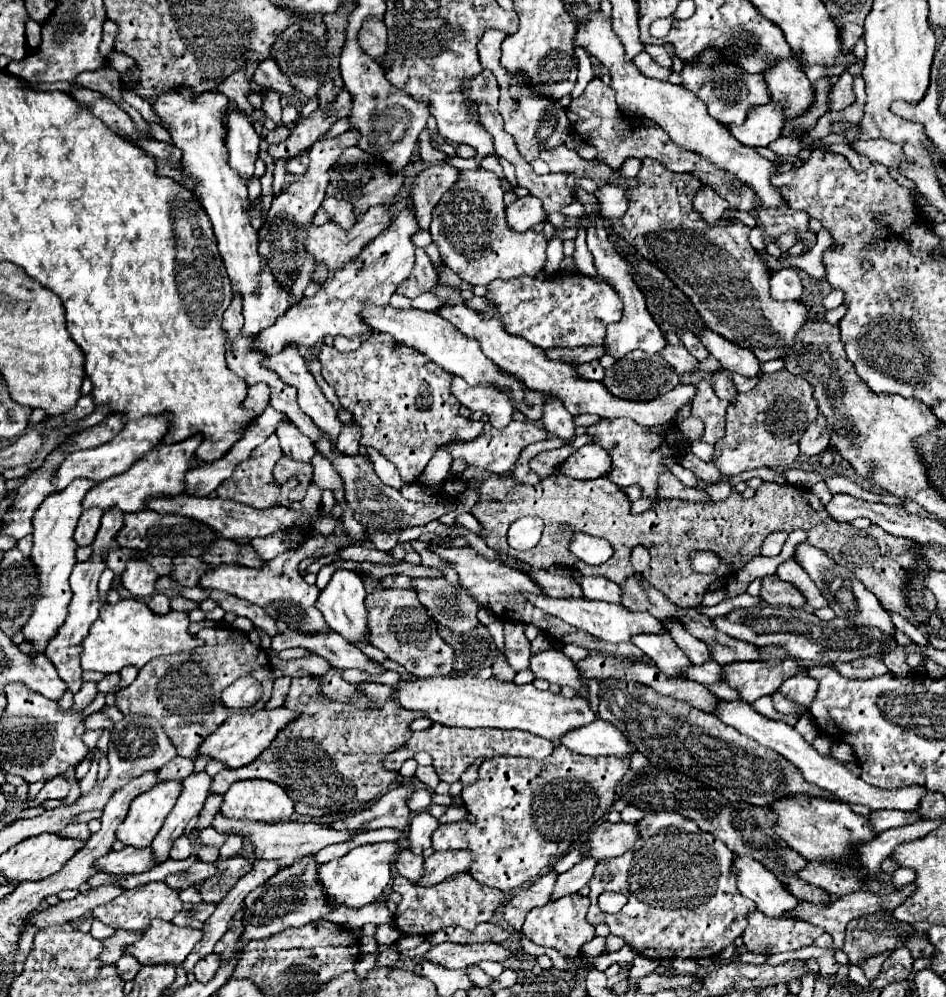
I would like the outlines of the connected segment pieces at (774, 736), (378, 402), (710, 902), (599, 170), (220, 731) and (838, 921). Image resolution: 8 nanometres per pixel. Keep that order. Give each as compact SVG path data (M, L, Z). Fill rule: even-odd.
M717 701L717 709L713 711L725 725L737 729L739 733L755 739L757 743L761 743L763 747L769 747L773 751L777 751L779 755L783 755L787 761L791 761L805 777L805 781L819 785L821 789L825 789L829 795L833 795L837 801L843 803L859 803L865 805L869 809L899 809L899 811L915 811L919 807L919 801L925 793L925 789L921 787L905 787L905 789L873 789L873 785L867 785L865 781L861 781L861 777L855 777L845 763L841 763L839 759L835 759L833 755L819 755L797 731L795 727L787 725L785 721L775 721L775 719L767 719L763 715L759 715L749 703L743 701Z
M371 335L359 349L341 353L333 345L319 351L325 381L335 389L339 403L361 427L361 447L377 449L401 473L405 483L415 483L433 451L449 441L475 439L483 423L459 415L459 401L449 391L453 375L429 361L421 351L393 341L389 335Z
M659 811L659 813L645 813L645 817L637 823L639 839L633 845L631 851L627 851L621 857L615 857L613 861L601 861L593 877L589 881L591 893L591 907L587 911L587 921L591 925L605 923L613 935L625 939L627 945L633 947L643 957L649 959L701 959L701 957L713 957L721 953L727 945L731 945L735 939L739 939L745 931L745 913L753 907L753 901L743 897L737 889L737 883L733 881L733 875L729 873L733 863L733 853L727 849L723 841L717 837L701 831L697 825L693 829L685 829L675 825L673 813ZM601 871L611 871L613 881L601 883L599 875ZM605 891L617 891L623 893L629 903L625 905L625 911L619 911L617 915L601 913L597 905L597 897Z
M565 143L555 147L555 149L543 149L539 153L539 157L549 165L549 171L551 173L571 173L575 177L601 177L605 179L607 183L611 181L617 181L617 173L619 171L611 171L611 169L605 169L605 165L597 165L597 161L585 161L581 159L575 151L567 149Z
M285 707L273 709L273 711L261 709L255 713L235 713L201 743L199 757L221 761L227 769L239 769L243 765L251 763L263 749L267 749L269 743L273 741L273 737L279 733L279 729L285 727L293 717L295 717L295 713Z
M913 883L907 885L907 887L903 887L901 891L893 891L891 895L875 895L875 893L869 893L869 891L849 893L849 895L845 895L845 897L839 897L839 899L831 901L829 905L827 905L827 903L815 905L815 903L811 903L811 901L799 899L799 905L789 911L789 917L799 919L799 921L807 921L807 923L817 925L817 927L823 927L823 929L833 937L833 951L839 951L839 949L843 947L847 923L849 923L851 919L857 919L857 917L863 917L863 915L869 915L869 913L877 913L877 911L895 909L897 905L901 905L901 903L905 901L905 897L909 897L911 891L913 891Z

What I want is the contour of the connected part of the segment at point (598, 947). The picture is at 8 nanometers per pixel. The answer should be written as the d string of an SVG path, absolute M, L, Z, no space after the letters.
M593 937L585 947L583 947L583 955L585 957L599 957L605 953L605 937Z

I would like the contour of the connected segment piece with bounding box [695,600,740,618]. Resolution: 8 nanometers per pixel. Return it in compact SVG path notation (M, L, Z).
M729 600L728 601L723 601L715 606L712 607L695 607L699 613L703 613L703 615L709 617L709 618L714 618L717 616L725 616L728 614L731 610L740 608L733 603L733 605L729 605Z

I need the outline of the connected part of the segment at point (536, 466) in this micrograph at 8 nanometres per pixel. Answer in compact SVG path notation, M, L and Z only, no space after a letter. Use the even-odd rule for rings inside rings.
M559 447L559 449L553 449L553 451L543 451L543 453L539 453L535 459L531 459L531 469L541 477L541 479L545 479L545 477L551 477L551 475L555 475L559 469L561 469L561 465L567 461L567 457L569 455L573 455L575 453L575 447Z

